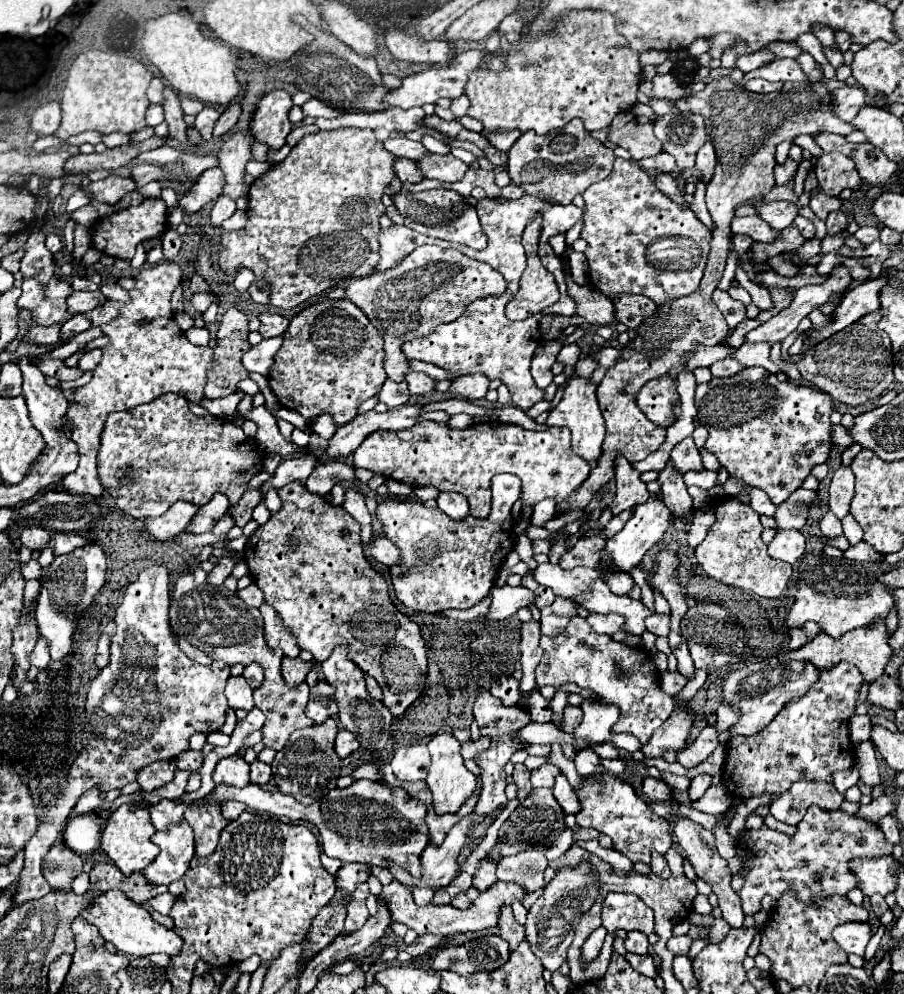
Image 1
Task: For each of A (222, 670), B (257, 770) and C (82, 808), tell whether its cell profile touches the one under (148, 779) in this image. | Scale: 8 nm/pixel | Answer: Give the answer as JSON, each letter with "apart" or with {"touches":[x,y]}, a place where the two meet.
{"A":{"touches":[151,763]},"B":"apart","C":"apart"}

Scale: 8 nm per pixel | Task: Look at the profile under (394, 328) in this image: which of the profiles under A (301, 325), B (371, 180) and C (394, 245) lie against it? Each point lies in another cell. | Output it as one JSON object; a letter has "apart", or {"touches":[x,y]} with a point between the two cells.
{"A":{"touches":[375,328]},"B":{"touches":[358,277]},"C":{"touches":[408,254]}}

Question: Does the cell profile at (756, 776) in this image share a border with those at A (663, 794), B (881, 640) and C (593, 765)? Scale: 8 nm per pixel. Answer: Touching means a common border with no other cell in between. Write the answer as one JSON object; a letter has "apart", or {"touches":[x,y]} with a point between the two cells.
{"A":"apart","B":{"touches":[851,664]},"C":"apart"}

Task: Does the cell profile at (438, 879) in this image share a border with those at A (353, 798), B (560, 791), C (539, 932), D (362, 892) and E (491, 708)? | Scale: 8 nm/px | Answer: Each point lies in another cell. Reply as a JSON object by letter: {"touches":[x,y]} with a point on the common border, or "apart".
{"A":{"touches":[407,871]},"B":"apart","C":"apart","D":"apart","E":{"touches":[476,824]}}

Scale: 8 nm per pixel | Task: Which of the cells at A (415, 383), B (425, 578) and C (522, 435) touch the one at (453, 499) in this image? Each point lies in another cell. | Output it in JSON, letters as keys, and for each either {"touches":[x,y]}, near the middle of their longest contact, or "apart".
{"A":"apart","B":{"touches":[450,516]},"C":{"touches":[463,496]}}

